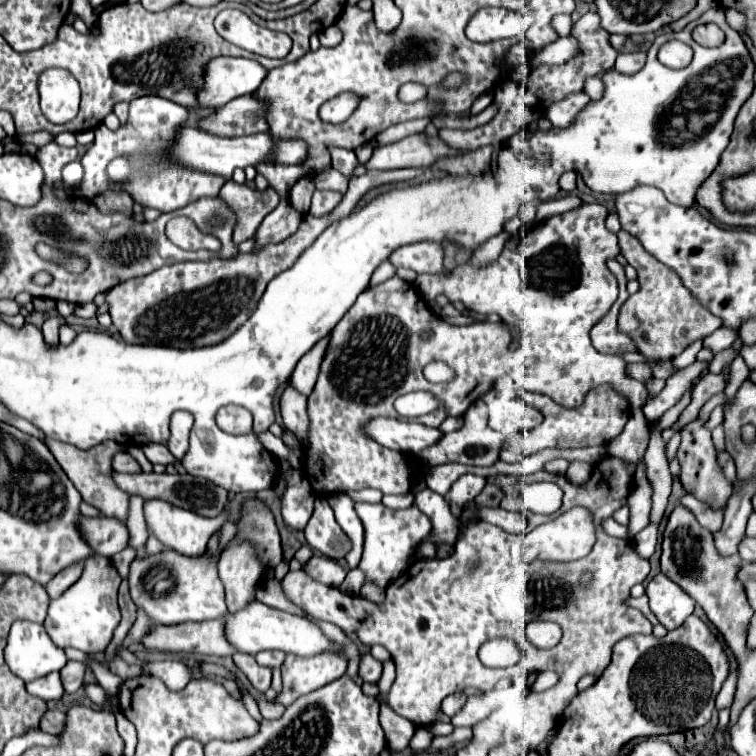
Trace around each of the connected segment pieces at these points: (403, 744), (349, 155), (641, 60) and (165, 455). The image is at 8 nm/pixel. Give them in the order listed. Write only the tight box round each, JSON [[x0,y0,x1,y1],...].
[[380,705,416,751],[328,147,358,177],[616,49,646,75],[142,443,177,465]]

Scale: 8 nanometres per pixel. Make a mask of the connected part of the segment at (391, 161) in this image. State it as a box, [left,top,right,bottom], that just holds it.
[364,133,454,171]

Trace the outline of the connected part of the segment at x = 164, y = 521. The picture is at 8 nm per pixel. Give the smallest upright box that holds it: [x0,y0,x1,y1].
[144,501,228,555]

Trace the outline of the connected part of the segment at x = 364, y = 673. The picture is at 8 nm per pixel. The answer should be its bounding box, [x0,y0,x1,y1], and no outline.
[358,651,382,683]

